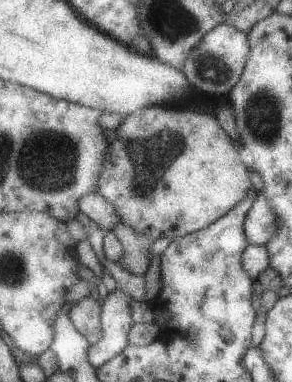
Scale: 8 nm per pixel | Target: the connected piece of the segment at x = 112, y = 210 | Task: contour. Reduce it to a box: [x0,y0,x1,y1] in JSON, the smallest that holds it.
[80,191,122,232]

